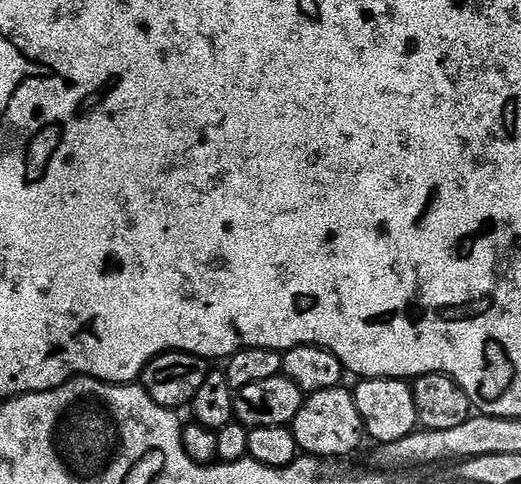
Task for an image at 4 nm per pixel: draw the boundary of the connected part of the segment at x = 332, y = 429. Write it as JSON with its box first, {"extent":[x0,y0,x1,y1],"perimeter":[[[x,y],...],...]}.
{"extent":[290,385,366,460],"perimeter":[[[338,385],[305,397],[302,408],[298,412],[298,416],[294,416],[290,427],[294,440],[300,445],[301,451],[305,455],[315,456],[321,460],[344,460],[347,459],[344,458],[347,454],[352,454],[359,448],[360,441],[365,441],[366,435],[362,424],[362,416],[358,416],[358,404],[354,404],[352,390],[344,389],[343,385]]]}

